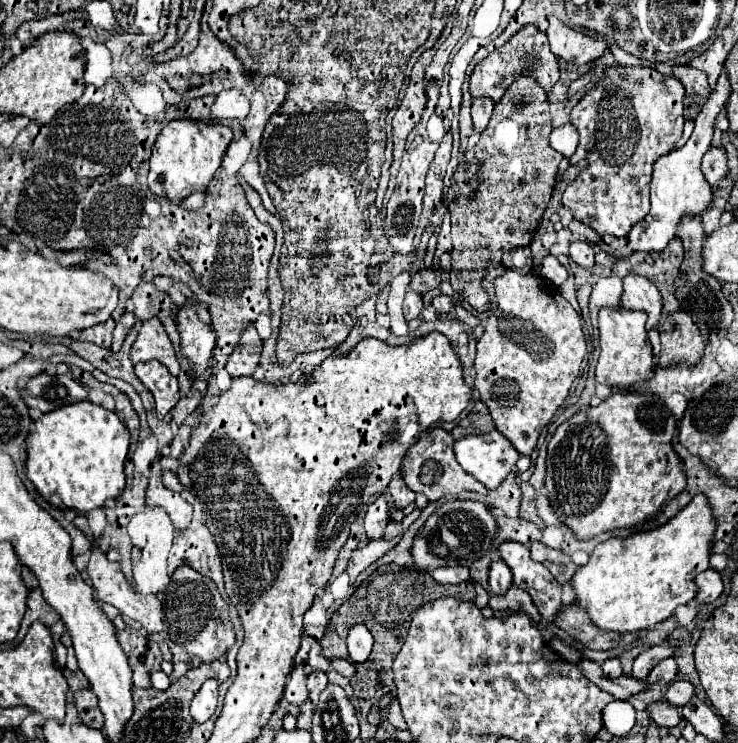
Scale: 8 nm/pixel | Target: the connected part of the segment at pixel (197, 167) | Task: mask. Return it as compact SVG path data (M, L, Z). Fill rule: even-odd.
M176 118L158 134L150 156L148 188L160 198L184 200L192 192L204 192L214 172L220 168L222 156L232 142L232 128L222 124L196 122L190 118Z

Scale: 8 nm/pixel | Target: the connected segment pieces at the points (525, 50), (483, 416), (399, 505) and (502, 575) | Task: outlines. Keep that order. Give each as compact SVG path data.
M524 26L518 34L512 36L512 40L506 46L494 50L488 58L484 58L482 62L476 64L476 68L474 68L472 76L470 76L470 94L472 94L472 98L476 98L476 100L472 100L472 122L474 122L476 132L486 130L486 126L490 122L490 116L492 116L494 102L498 102L502 98L502 94L506 92L506 88L514 82L514 78L522 76L522 74L534 78L540 84L540 88L546 90L546 92L550 92L552 86L560 78L558 60L550 52L548 38L536 26Z
M476 402L472 412L466 418L458 420L458 424L452 430L452 436L454 438L464 438L468 434L488 434L494 428L496 426L494 426L494 422L490 418L490 412L488 412L486 404L484 402Z
M396 474L388 486L388 500L390 500L390 512L392 510L404 510L408 504L414 502L416 494L412 490L408 490L402 482L402 476Z
M502 558L492 560L488 584L490 584L490 590L494 594L504 594L504 590L508 590L508 586L512 584L512 572L510 572L510 568L506 566L506 562Z

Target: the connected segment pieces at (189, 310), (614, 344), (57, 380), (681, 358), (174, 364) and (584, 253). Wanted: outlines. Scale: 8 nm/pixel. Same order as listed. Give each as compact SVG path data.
M180 306L176 312L176 328L180 332L180 346L182 346L182 354L194 364L194 372L202 374L208 370L208 362L212 358L212 350L216 344L216 334L214 330L204 324L198 314L196 314L196 306Z
M600 308L598 312L598 330L600 330L600 358L596 362L596 380L616 386L630 386L640 380L654 376L652 346L646 334L646 314L642 310L626 308Z
M42 372L28 378L28 382L20 388L20 398L28 408L48 412L76 400L86 400L86 390L72 376L50 376Z
M678 310L668 318L660 332L660 344L662 350L658 354L658 362L662 366L668 366L670 362L694 364L702 358L704 352L700 330L684 310Z
M156 318L142 324L140 334L138 334L138 338L132 346L130 360L134 364L148 362L148 360L158 360L170 370L172 376L178 376L178 372L180 372L180 364L178 364L176 352L172 348L172 342L170 342L162 322L158 322Z
M580 240L572 242L568 256L570 256L572 262L576 262L582 268L590 270L594 266L594 250L592 250L592 246L588 242L580 242Z

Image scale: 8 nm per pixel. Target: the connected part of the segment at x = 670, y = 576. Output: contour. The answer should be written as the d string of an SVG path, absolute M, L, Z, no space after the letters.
M696 494L690 500L690 504L686 504L666 524L654 530L636 532L628 538L610 538L604 544L598 544L588 564L578 568L570 582L576 588L578 604L590 614L590 620L602 630L638 632L642 628L650 628L658 622L664 622L674 614L676 606L688 604L696 598L698 586L694 584L694 578L698 572L710 568L710 548L714 544L714 532L716 518L712 514L708 498L704 494Z

